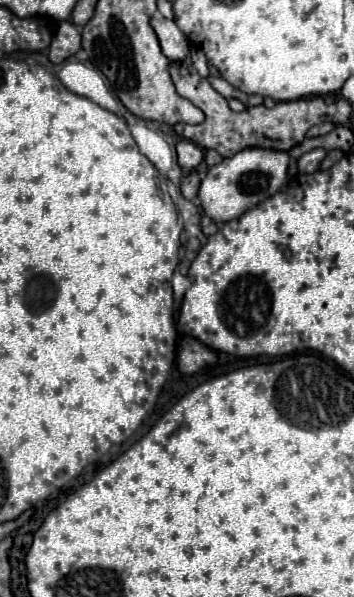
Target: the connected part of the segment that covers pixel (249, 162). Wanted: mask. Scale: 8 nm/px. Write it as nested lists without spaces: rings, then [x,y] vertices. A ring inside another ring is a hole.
[[[250,147],[210,167],[198,191],[204,213],[212,217],[212,221],[216,223],[226,223],[234,217],[240,217],[246,209],[252,209],[254,205],[262,203],[266,197],[274,195],[286,183],[288,163],[290,163],[290,155],[286,151]]]

